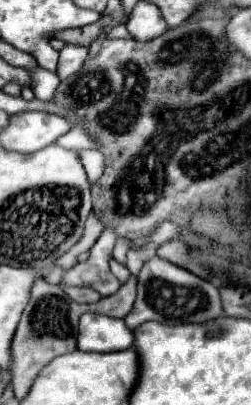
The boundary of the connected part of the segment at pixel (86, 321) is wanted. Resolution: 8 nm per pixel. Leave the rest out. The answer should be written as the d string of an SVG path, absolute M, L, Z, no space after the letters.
M85 313L79 321L77 349L79 351L125 351L133 347L133 331L127 331L123 319L111 319L107 315Z

